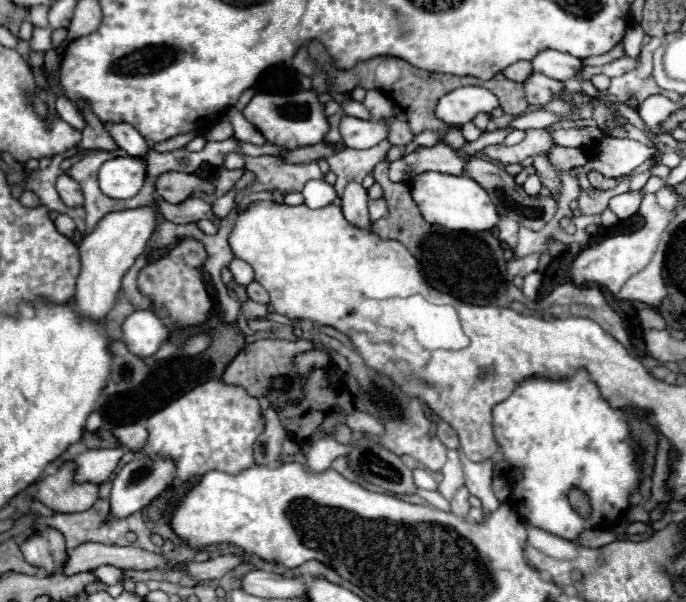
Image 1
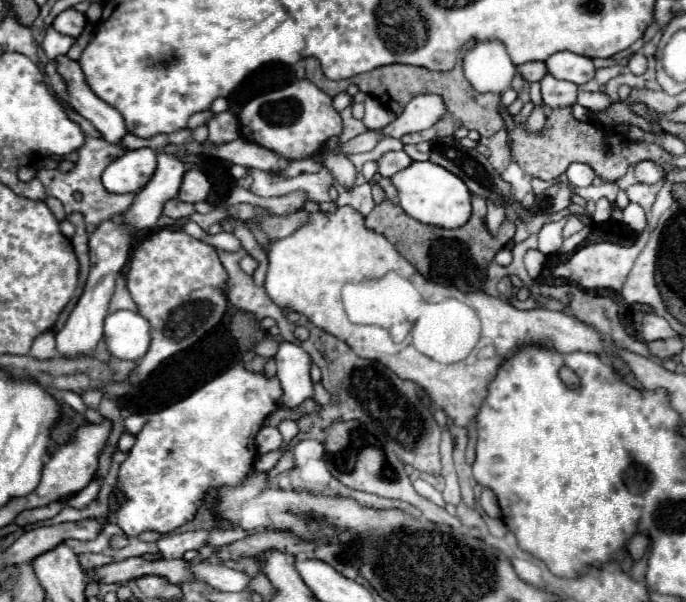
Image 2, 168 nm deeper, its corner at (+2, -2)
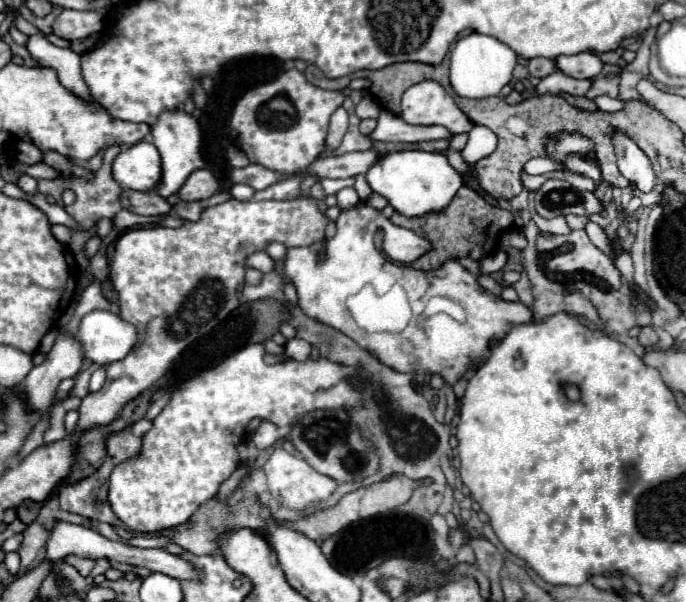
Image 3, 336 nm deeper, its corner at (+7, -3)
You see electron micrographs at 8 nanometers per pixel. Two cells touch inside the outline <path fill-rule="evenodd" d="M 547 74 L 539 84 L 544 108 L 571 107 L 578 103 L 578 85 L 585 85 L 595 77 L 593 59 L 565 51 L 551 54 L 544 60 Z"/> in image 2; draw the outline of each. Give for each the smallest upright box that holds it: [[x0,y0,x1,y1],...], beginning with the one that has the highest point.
[[544,50,596,85],[541,73,578,110]]

